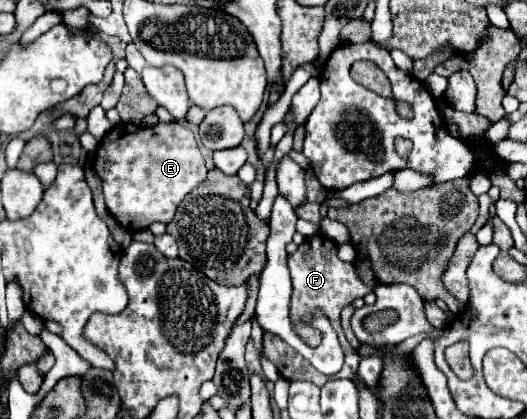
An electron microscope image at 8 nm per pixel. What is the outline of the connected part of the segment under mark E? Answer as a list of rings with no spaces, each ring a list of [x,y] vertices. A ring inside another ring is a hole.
[[[160,121],[154,127],[116,125],[100,141],[92,167],[102,179],[108,211],[130,233],[146,229],[154,221],[170,223],[182,199],[208,175],[194,133],[176,121]]]

